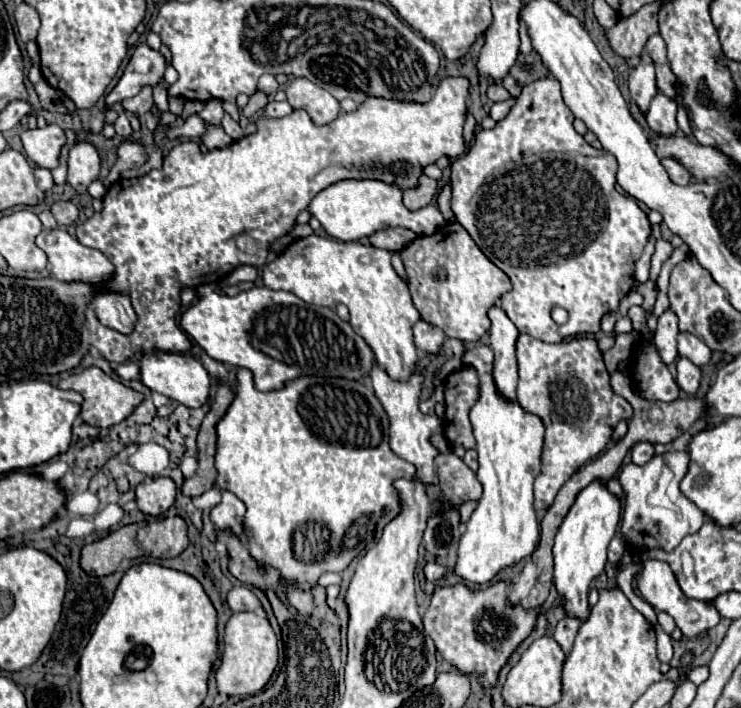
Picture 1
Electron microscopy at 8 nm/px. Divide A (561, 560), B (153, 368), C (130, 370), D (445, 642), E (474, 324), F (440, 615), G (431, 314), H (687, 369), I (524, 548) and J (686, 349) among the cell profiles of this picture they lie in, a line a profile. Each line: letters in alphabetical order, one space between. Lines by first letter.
A
B
C
D F
E G
H
I
J

